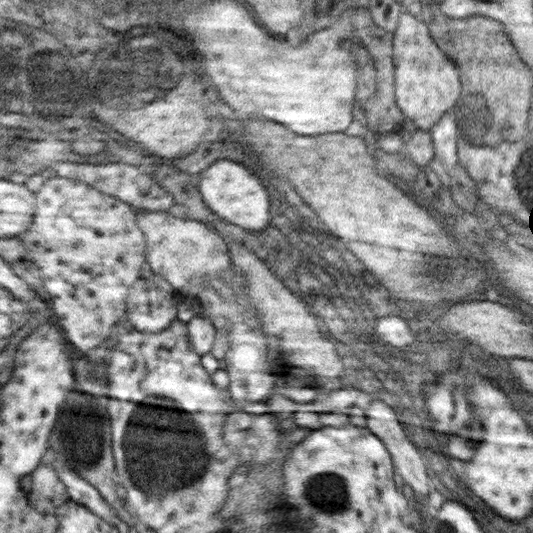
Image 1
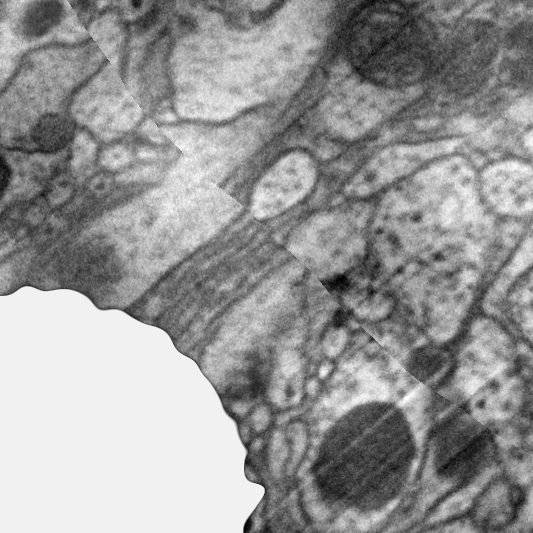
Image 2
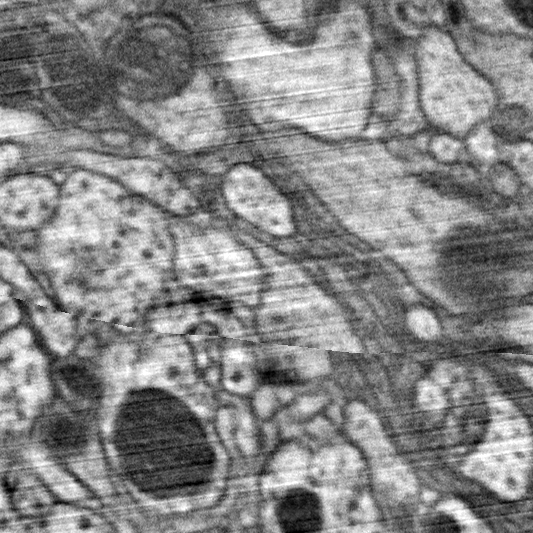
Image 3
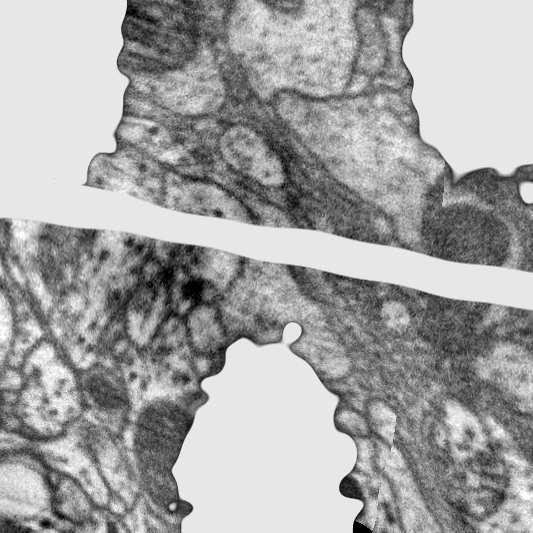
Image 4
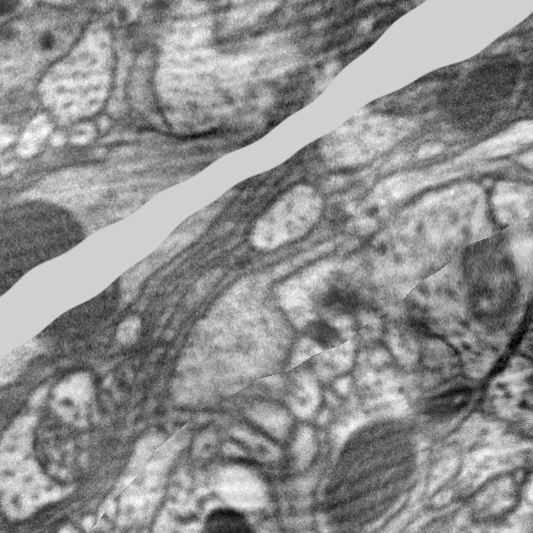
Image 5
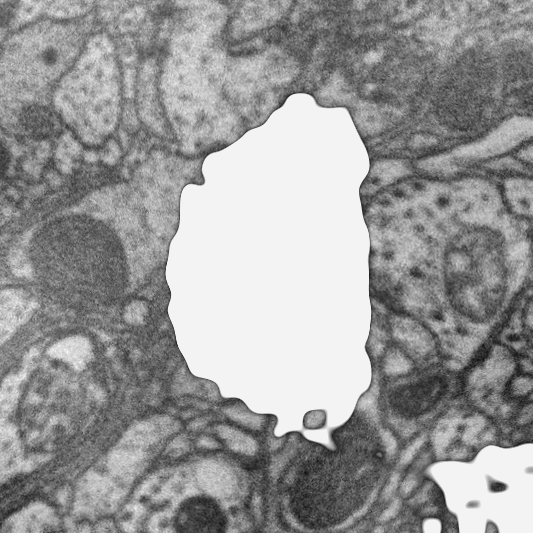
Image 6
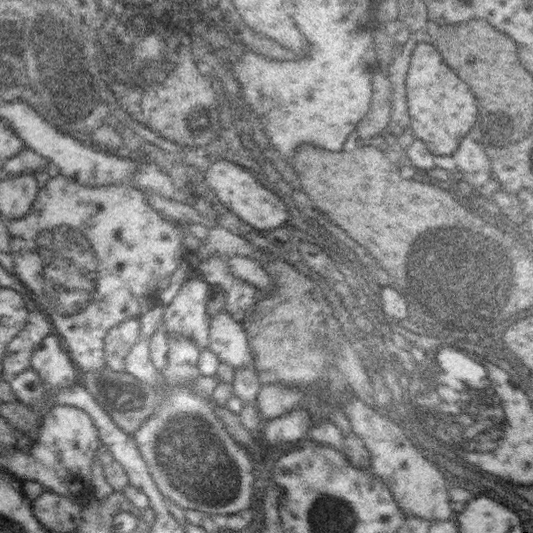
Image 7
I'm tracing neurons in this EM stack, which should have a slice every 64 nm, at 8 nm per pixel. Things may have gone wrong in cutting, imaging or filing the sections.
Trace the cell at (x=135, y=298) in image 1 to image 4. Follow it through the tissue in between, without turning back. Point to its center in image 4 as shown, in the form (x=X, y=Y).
(x=143, y=315)

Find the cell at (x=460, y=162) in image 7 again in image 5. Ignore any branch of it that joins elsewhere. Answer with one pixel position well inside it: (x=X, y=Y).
(x=30, y=144)

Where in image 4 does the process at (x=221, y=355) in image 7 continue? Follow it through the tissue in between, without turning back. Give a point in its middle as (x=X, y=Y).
(x=203, y=330)

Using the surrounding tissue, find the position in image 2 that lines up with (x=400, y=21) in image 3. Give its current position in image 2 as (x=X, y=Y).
(x=139, y=6)

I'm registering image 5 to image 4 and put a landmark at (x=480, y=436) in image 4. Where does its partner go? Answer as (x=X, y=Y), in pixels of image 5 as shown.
(x=57, y=404)

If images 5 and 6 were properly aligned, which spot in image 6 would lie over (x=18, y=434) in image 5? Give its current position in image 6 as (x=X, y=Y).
(x=4, y=396)

